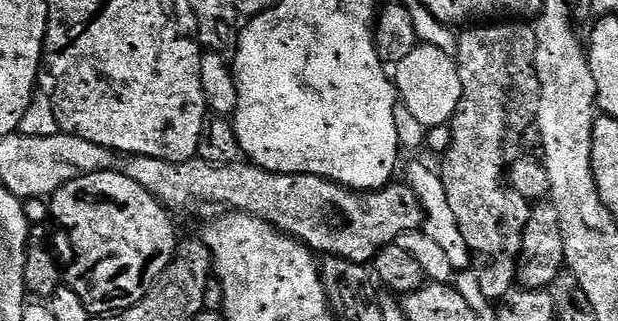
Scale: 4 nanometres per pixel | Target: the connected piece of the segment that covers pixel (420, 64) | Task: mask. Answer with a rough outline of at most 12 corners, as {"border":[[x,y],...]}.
{"border":[[418,44],[395,63],[399,101],[423,128],[462,100],[456,59]]}

